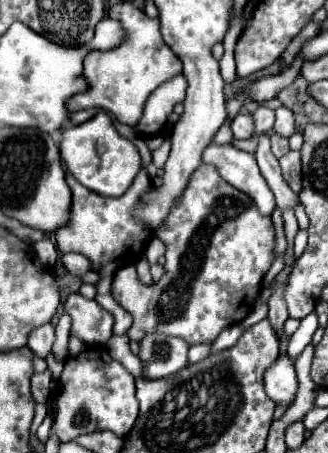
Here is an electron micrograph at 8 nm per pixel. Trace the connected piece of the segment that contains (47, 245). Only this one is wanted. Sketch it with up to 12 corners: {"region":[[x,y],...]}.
{"region":[[52,238],[34,244],[44,266],[54,266],[58,252]]}

